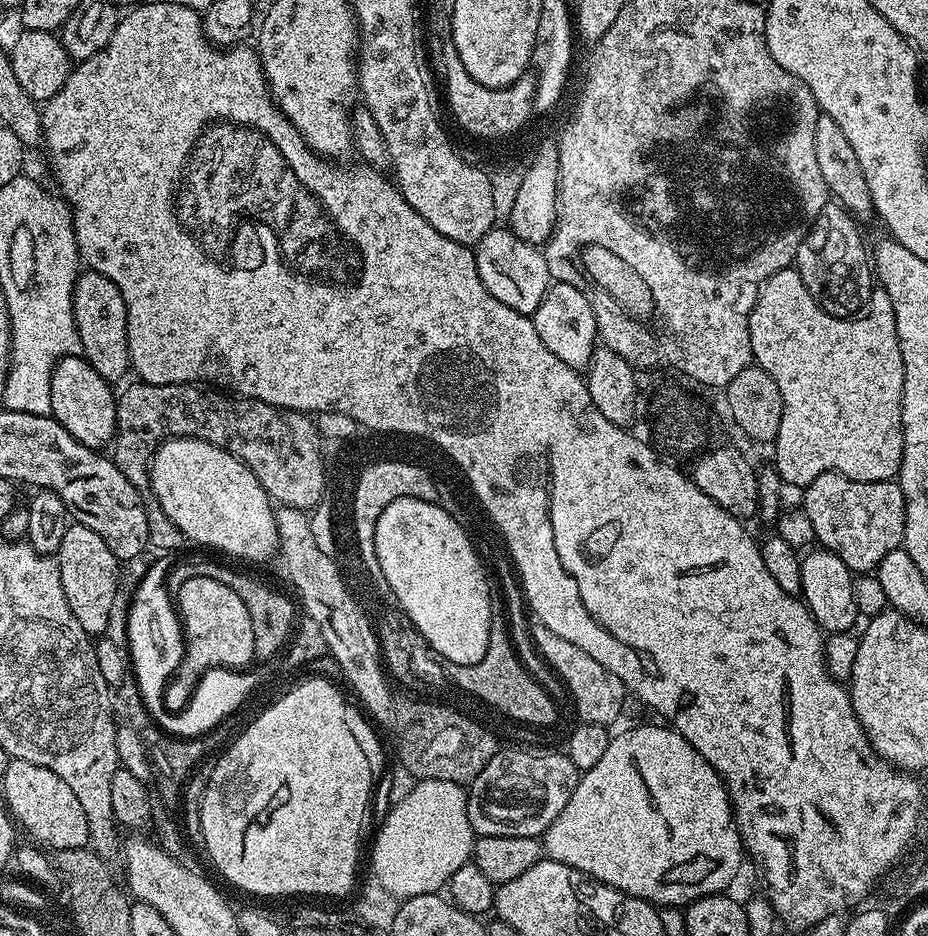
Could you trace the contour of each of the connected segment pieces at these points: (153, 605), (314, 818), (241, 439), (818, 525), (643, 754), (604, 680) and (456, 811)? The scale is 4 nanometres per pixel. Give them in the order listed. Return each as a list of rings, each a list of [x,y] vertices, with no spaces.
[[[156,558],[160,560],[156,560],[153,562],[152,565],[148,568],[148,573],[145,574],[144,577],[140,580],[140,585],[136,588],[136,597],[132,600],[132,609],[128,612],[128,644],[126,640],[126,648],[127,651],[130,653],[130,668],[131,671],[134,673],[134,681],[137,685],[137,687],[140,688],[140,694],[141,698],[144,700],[145,704],[145,710],[148,712],[149,717],[163,731],[173,735],[173,736],[182,736],[185,738],[188,738],[190,733],[192,732],[198,732],[202,728],[207,728],[209,724],[212,724],[213,721],[223,721],[225,718],[231,717],[233,715],[232,713],[232,704],[236,704],[236,700],[240,700],[240,696],[244,696],[244,692],[252,692],[248,689],[248,684],[252,684],[252,680],[248,680],[248,670],[238,670],[238,672],[234,676],[228,676],[228,673],[232,670],[231,668],[216,668],[216,676],[212,676],[212,688],[201,688],[198,684],[196,685],[197,688],[200,690],[200,696],[196,697],[196,704],[187,704],[185,708],[183,708],[180,712],[167,712],[164,709],[164,687],[168,685],[169,680],[172,678],[173,672],[175,672],[176,668],[180,664],[180,658],[184,655],[184,633],[182,631],[182,625],[180,623],[180,617],[177,613],[177,605],[174,603],[174,601],[171,599],[171,597],[168,594],[168,586],[167,586],[167,579],[168,579],[168,573],[170,571],[170,564],[167,564],[167,559],[164,558]]]
[[[327,683],[324,686],[310,686],[309,688],[299,687],[294,691],[294,695],[288,696],[288,700],[283,700],[275,706],[272,713],[269,713],[262,723],[249,723],[244,728],[248,736],[236,736],[236,739],[240,742],[238,750],[227,749],[226,754],[219,757],[222,765],[220,768],[216,768],[216,776],[213,784],[208,788],[208,796],[202,801],[200,807],[200,835],[199,839],[204,840],[204,848],[208,851],[208,856],[212,859],[212,864],[233,884],[236,888],[241,888],[244,892],[253,892],[256,898],[262,898],[266,892],[281,892],[283,890],[342,890],[343,886],[346,886],[346,881],[352,880],[352,874],[358,870],[358,863],[356,863],[356,849],[360,846],[360,831],[364,828],[364,815],[368,812],[368,799],[372,796],[372,764],[368,761],[368,756],[364,753],[364,748],[360,745],[358,737],[352,733],[352,728],[348,725],[348,712],[346,709],[346,701],[342,695],[341,689],[338,687],[333,688],[331,683]]]
[[[135,382],[124,393],[119,393],[116,402],[116,435],[110,445],[110,458],[118,466],[118,470],[122,470],[122,474],[126,474],[126,478],[130,482],[130,486],[134,486],[134,490],[140,492],[140,497],[144,503],[144,509],[146,510],[146,518],[148,519],[148,543],[154,549],[157,548],[157,553],[168,554],[164,552],[176,552],[183,544],[186,544],[186,538],[182,534],[182,530],[178,530],[178,526],[174,526],[174,522],[170,522],[170,518],[166,518],[166,514],[162,510],[162,506],[158,502],[158,498],[153,494],[151,486],[152,479],[148,476],[148,470],[152,462],[152,453],[156,451],[157,447],[164,443],[166,440],[175,440],[178,436],[185,436],[191,440],[205,440],[210,442],[214,446],[218,446],[222,450],[226,450],[234,458],[238,458],[248,467],[254,474],[254,478],[258,478],[258,482],[264,488],[264,491],[268,493],[269,497],[277,505],[285,508],[302,508],[305,510],[312,510],[312,507],[320,500],[320,495],[324,492],[324,476],[326,480],[326,460],[324,464],[324,456],[320,453],[320,443],[322,443],[322,437],[320,435],[320,429],[317,421],[313,419],[311,415],[302,412],[291,412],[289,408],[276,408],[273,404],[267,404],[261,400],[250,400],[247,398],[237,398],[232,394],[225,394],[220,390],[209,390],[204,386],[197,386],[194,384],[146,384],[143,382]]]
[[[824,472],[803,489],[802,496],[802,511],[813,526],[815,543],[838,554],[853,574],[875,573],[883,556],[904,543],[904,495],[896,480],[858,482]]]
[[[660,722],[655,723],[640,724],[637,728],[628,728],[625,732],[618,733],[617,736],[615,733],[609,739],[606,754],[602,754],[598,766],[587,769],[581,775],[584,777],[581,780],[579,777],[575,781],[570,794],[570,802],[566,802],[566,806],[562,806],[562,814],[558,814],[558,818],[554,818],[552,825],[544,831],[542,852],[547,859],[562,862],[582,874],[593,876],[595,880],[606,886],[614,886],[618,890],[622,890],[634,898],[642,898],[660,908],[676,907],[683,909],[685,906],[693,904],[698,898],[714,896],[727,889],[724,887],[740,872],[742,841],[740,830],[736,827],[732,802],[728,799],[728,791],[724,789],[724,782],[714,770],[714,766],[710,766],[710,762],[706,762],[706,758],[702,758],[702,754],[698,754],[698,750],[694,750],[694,746],[690,746],[690,742],[686,742],[686,738],[682,738],[682,734],[678,734],[675,728],[665,726]]]
[[[544,624],[536,629],[532,642],[540,659],[559,677],[570,700],[572,696],[573,702],[576,703],[576,712],[580,715],[579,719],[585,724],[612,726],[624,708],[624,696],[626,697],[625,686],[618,674],[610,674],[610,670],[606,670],[602,662],[590,658],[590,654],[586,654],[586,650],[581,650],[579,646],[574,646],[574,642],[558,638],[558,634],[554,634],[554,630]]]
[[[416,780],[409,787],[406,798],[393,803],[384,820],[384,825],[376,832],[376,845],[370,851],[375,860],[383,884],[390,890],[392,898],[408,900],[418,894],[440,892],[452,879],[454,870],[472,860],[474,833],[468,817],[468,794],[461,785],[441,780]]]

